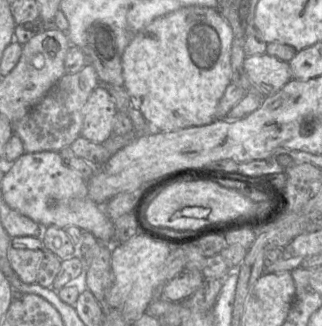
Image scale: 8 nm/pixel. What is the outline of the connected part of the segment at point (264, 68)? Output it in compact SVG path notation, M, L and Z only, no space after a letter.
M268 54L246 57L244 69L265 97L276 94L293 79L289 64Z

